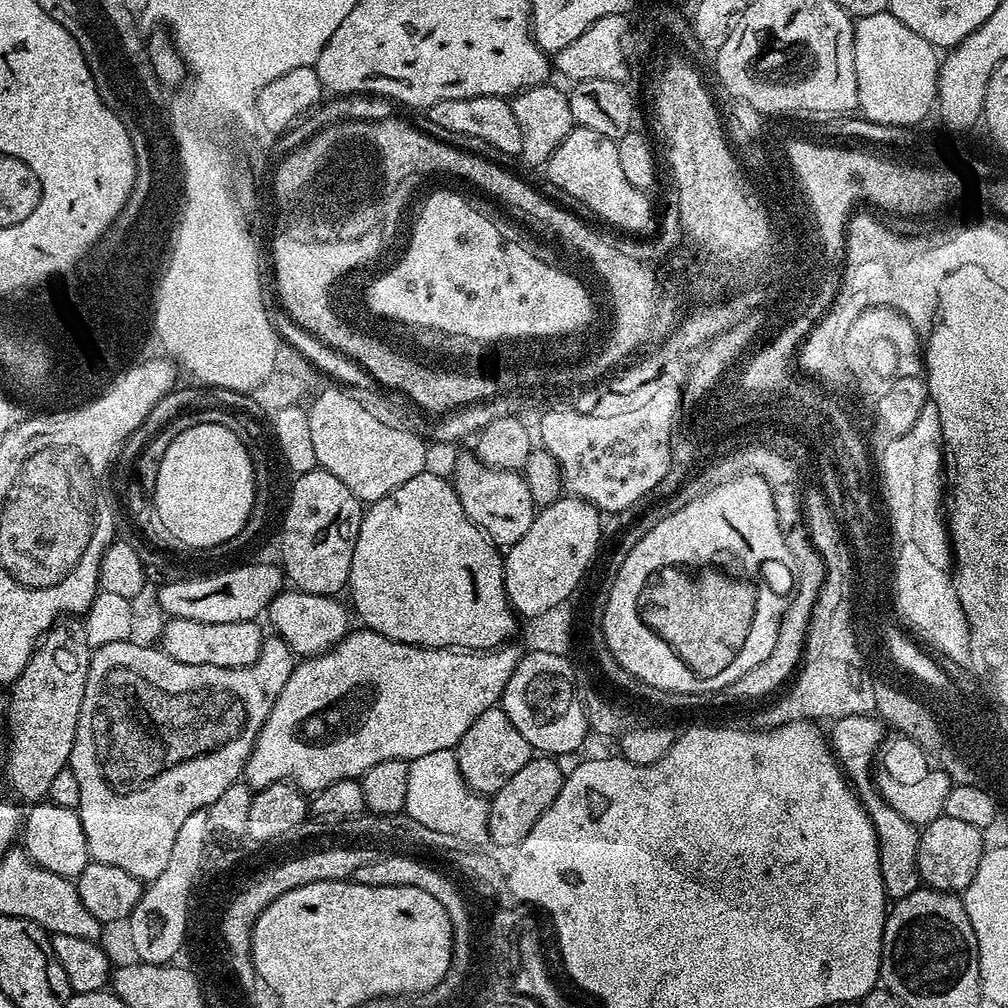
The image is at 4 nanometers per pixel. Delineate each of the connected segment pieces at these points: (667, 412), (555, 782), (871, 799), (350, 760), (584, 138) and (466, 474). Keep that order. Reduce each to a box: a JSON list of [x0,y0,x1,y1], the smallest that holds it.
[[538,384,681,514],[488,754,565,849],[830,715,922,902],[242,630,522,794],[546,127,658,234],[450,454,538,546]]

